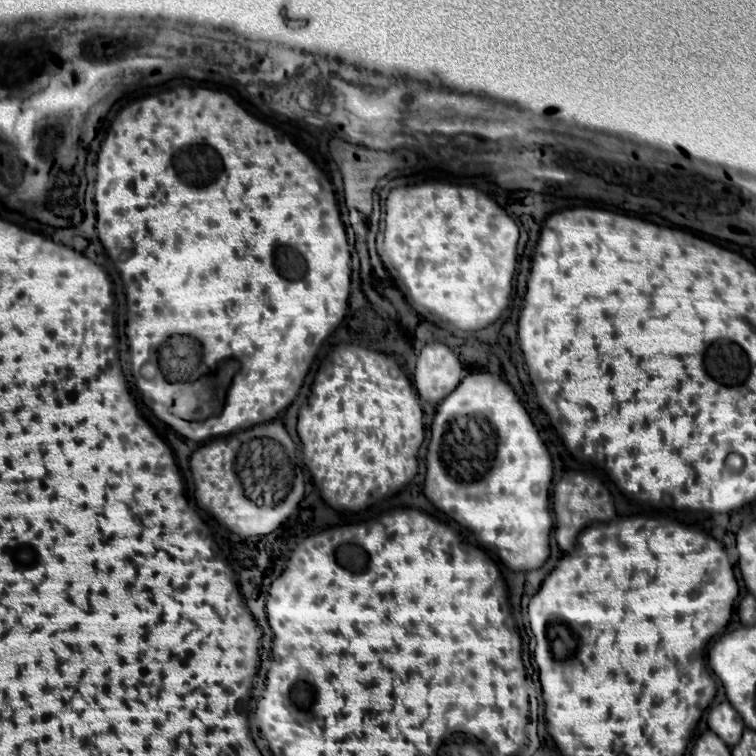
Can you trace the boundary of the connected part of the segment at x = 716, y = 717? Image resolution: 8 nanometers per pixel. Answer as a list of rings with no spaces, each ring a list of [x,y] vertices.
[[[725,700],[725,702],[719,702],[717,706],[713,706],[709,710],[709,718],[707,718],[707,724],[709,728],[721,736],[721,740],[725,740],[725,744],[729,748],[733,748],[739,738],[741,738],[741,732],[745,728],[741,716],[737,714],[737,710]]]

